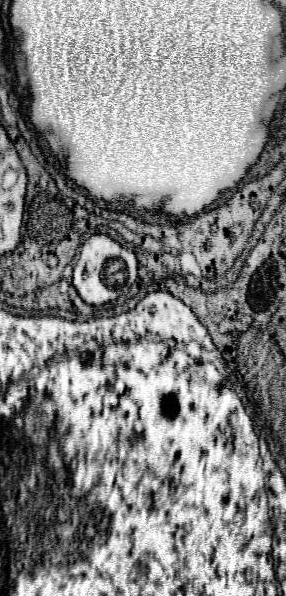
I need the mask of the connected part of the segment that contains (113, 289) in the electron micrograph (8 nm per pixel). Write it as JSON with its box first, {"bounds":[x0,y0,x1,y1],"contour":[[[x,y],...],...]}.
{"bounds":[72,233,138,305],"contour":[[[96,233],[92,235],[80,251],[80,259],[74,265],[74,279],[72,285],[88,305],[104,305],[110,301],[116,301],[120,295],[120,289],[126,285],[132,285],[138,279],[138,259],[134,251],[122,247],[118,241],[114,241],[108,235]]]}

